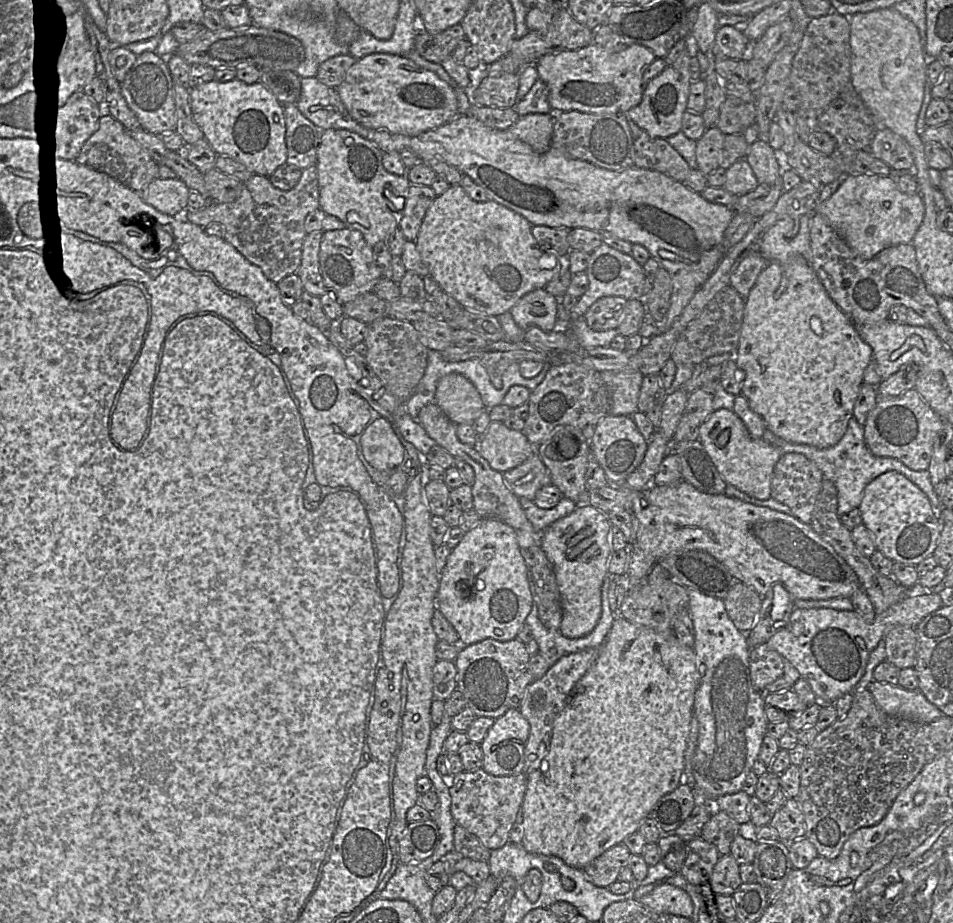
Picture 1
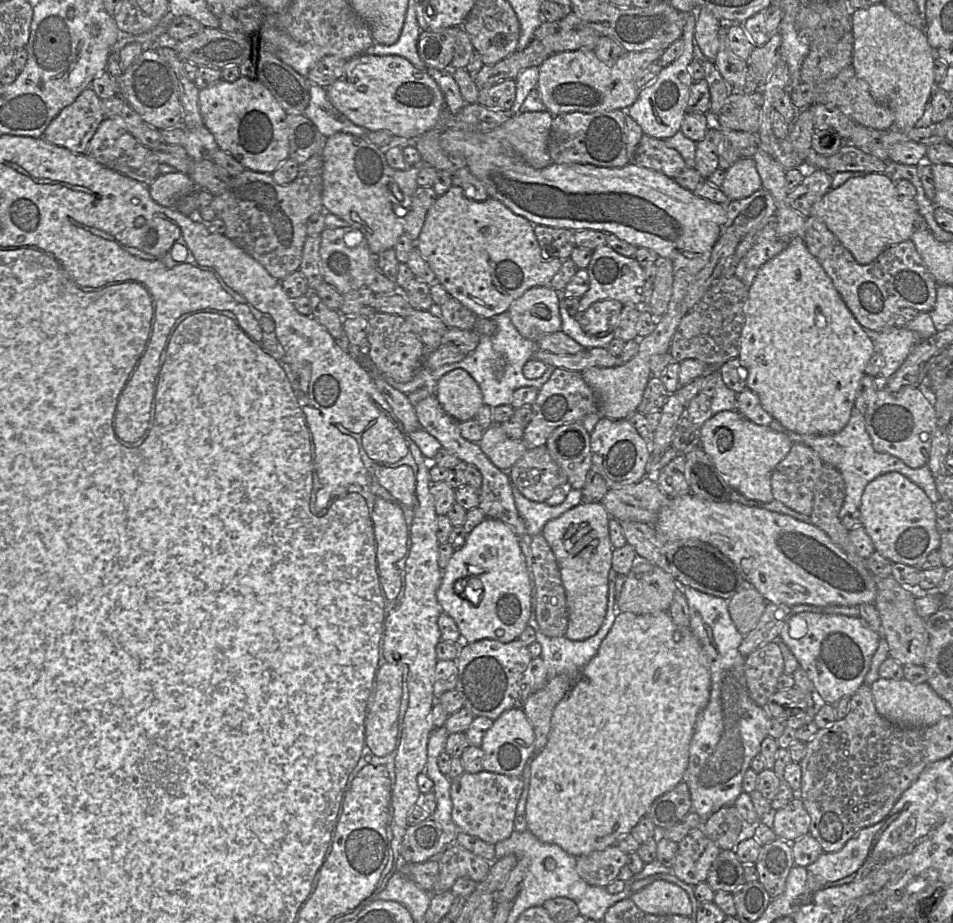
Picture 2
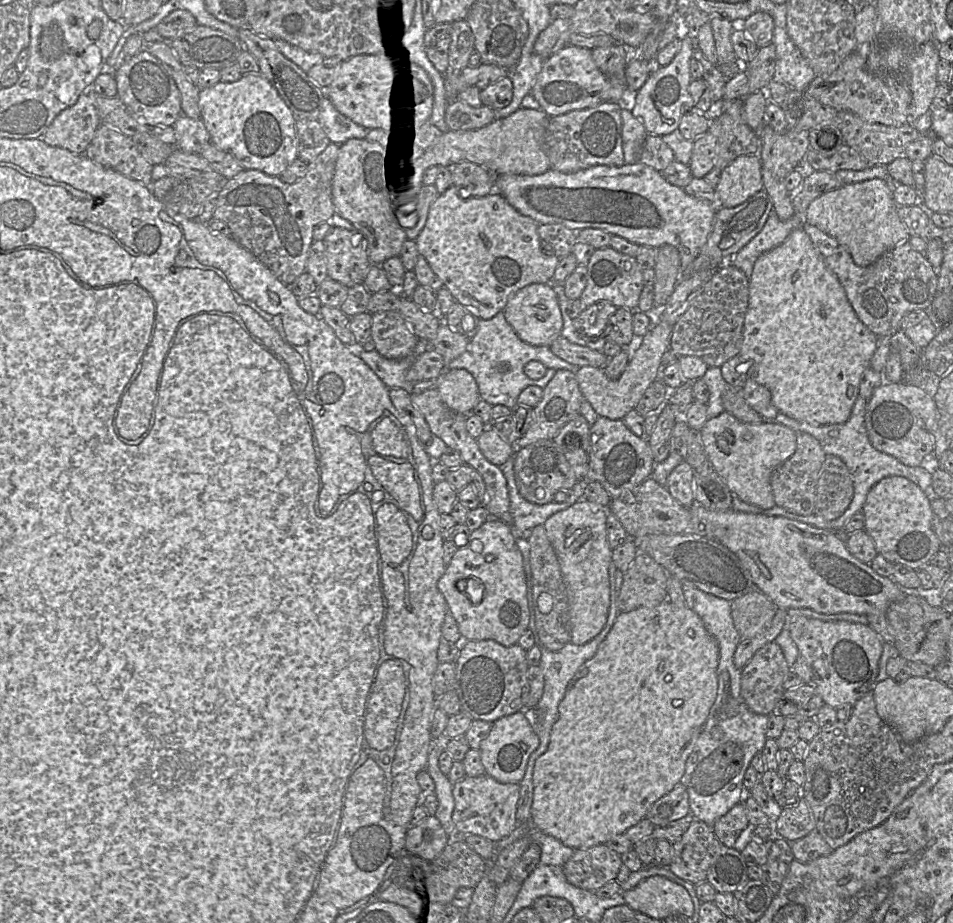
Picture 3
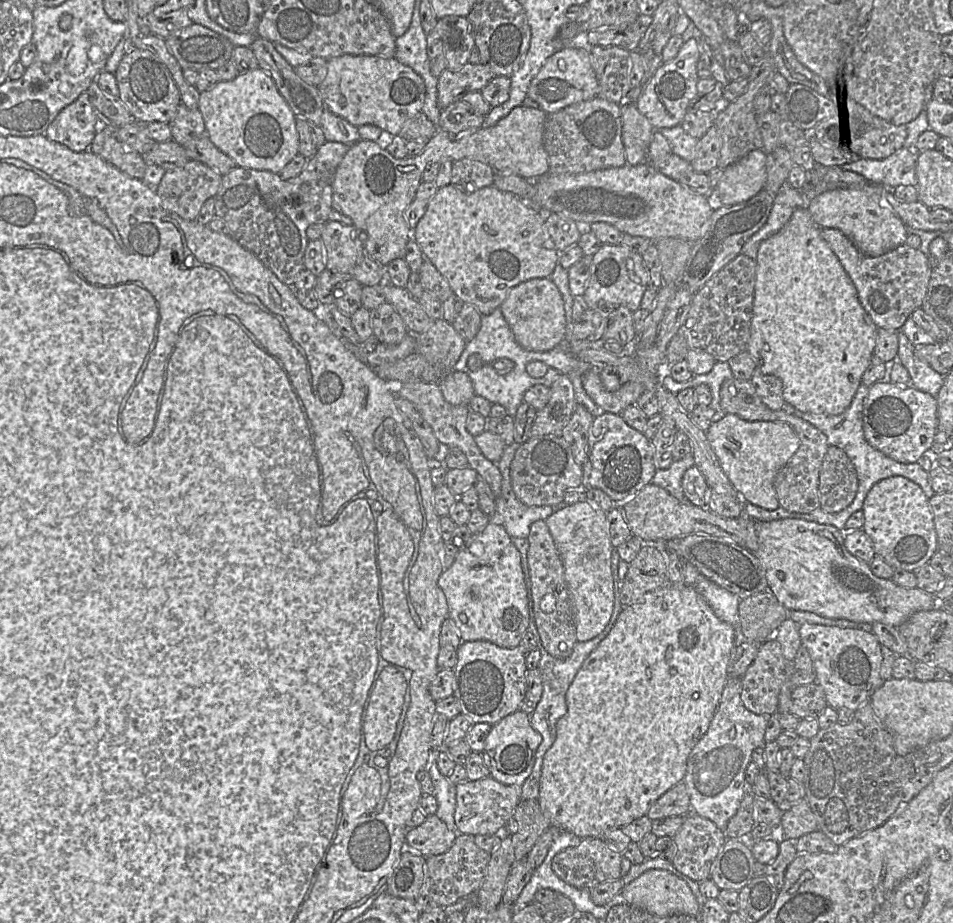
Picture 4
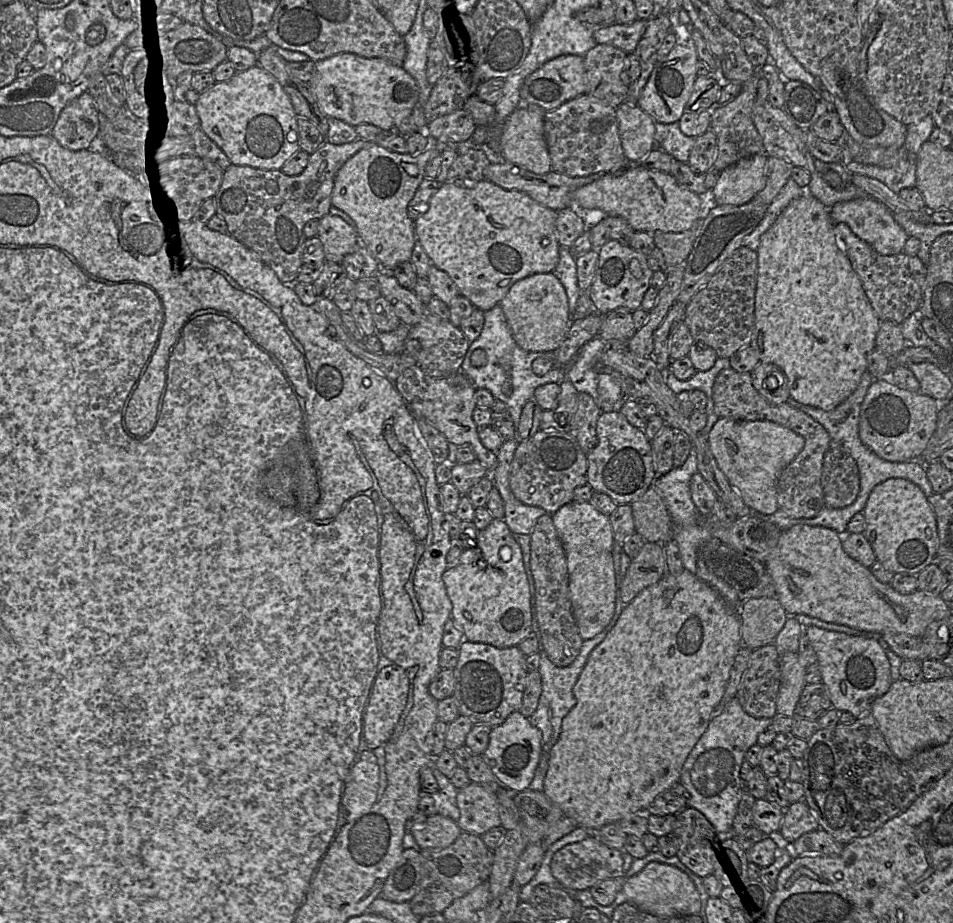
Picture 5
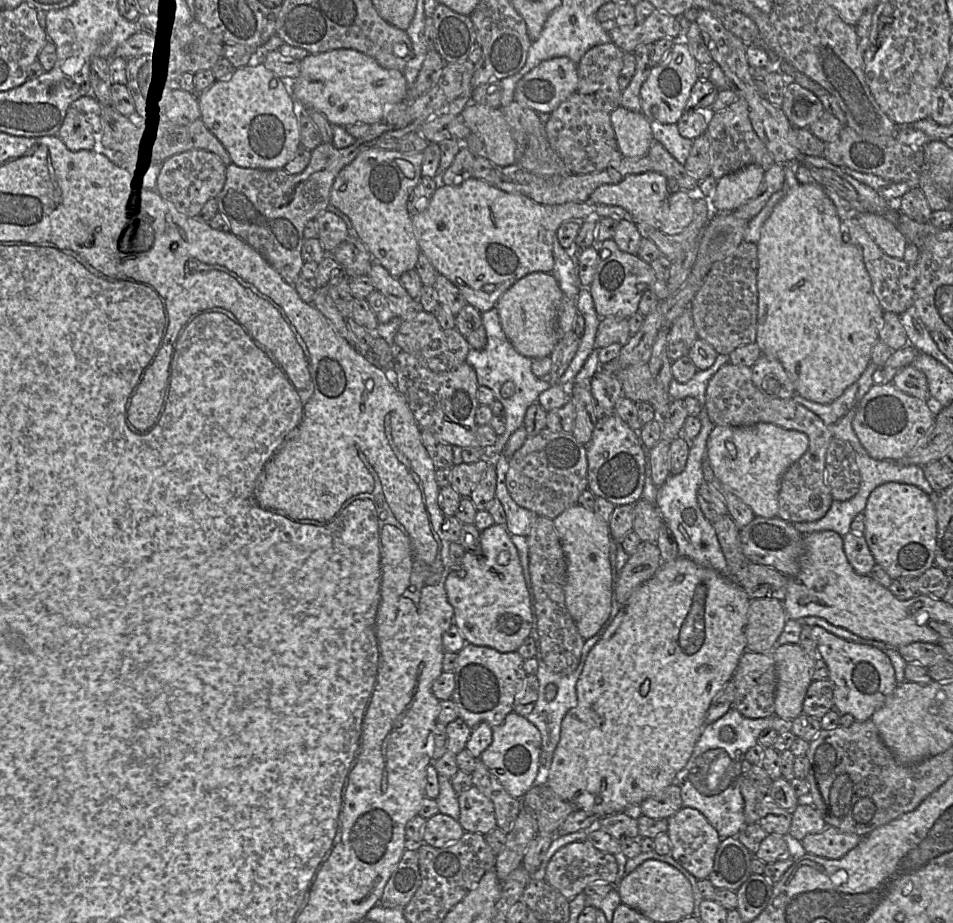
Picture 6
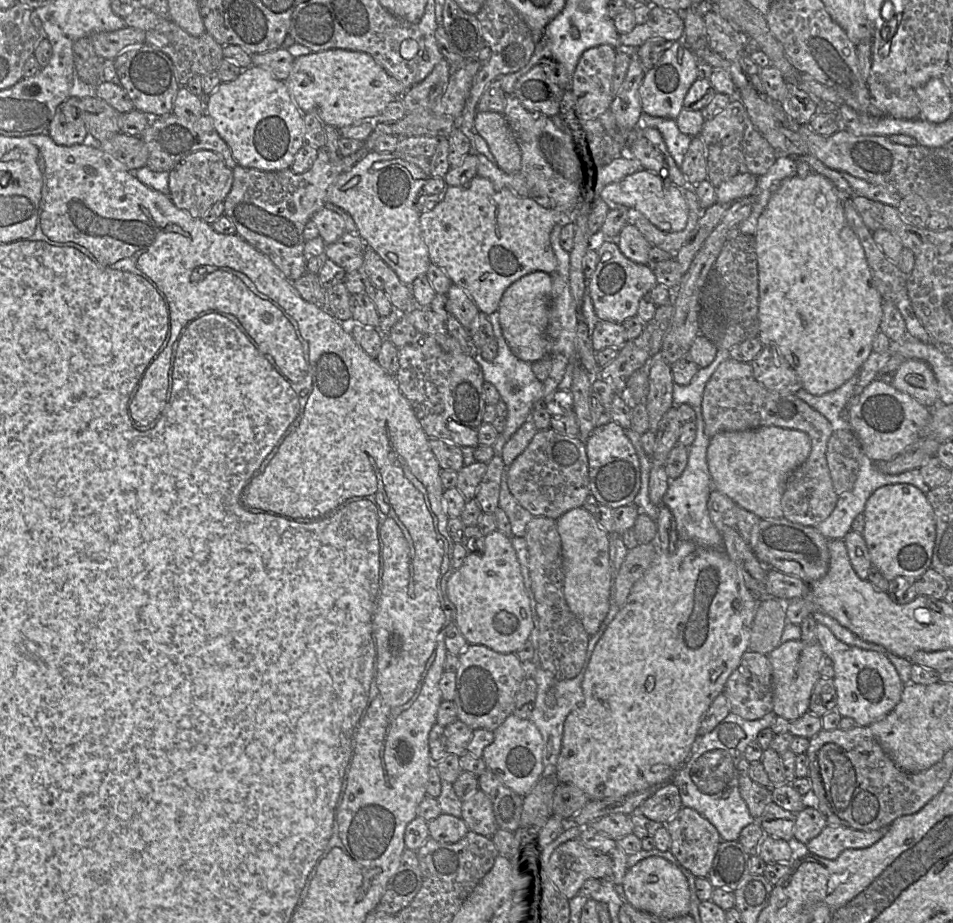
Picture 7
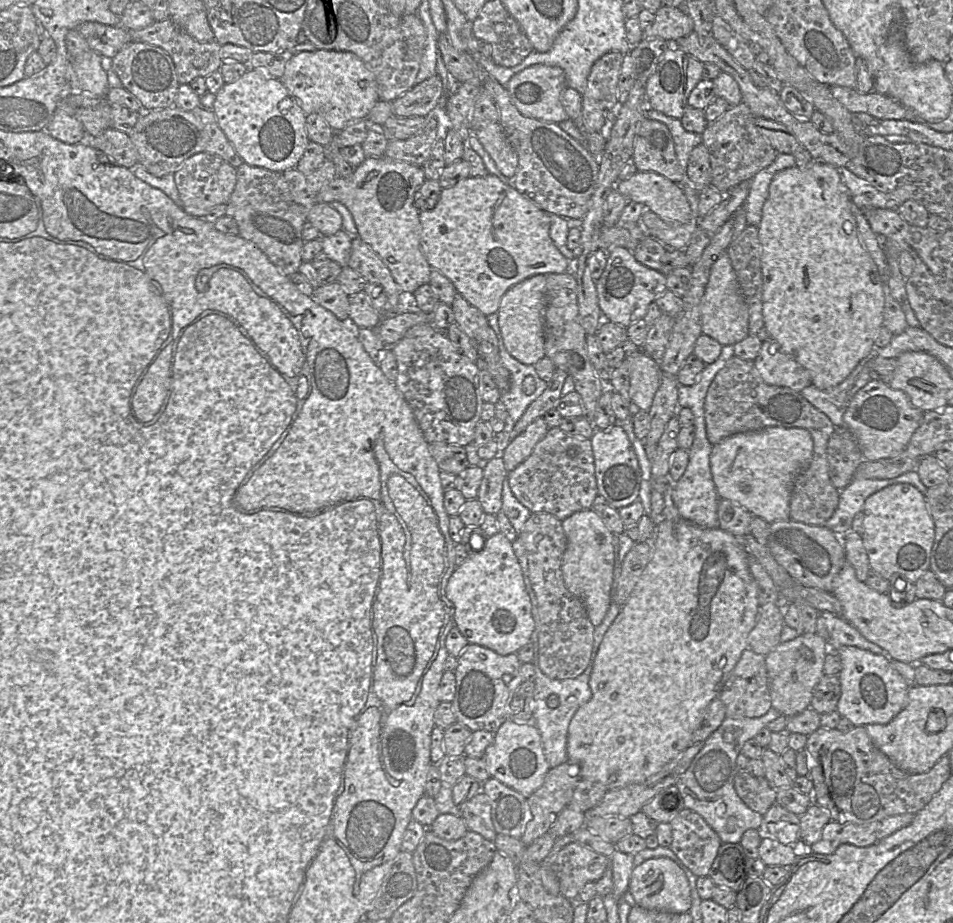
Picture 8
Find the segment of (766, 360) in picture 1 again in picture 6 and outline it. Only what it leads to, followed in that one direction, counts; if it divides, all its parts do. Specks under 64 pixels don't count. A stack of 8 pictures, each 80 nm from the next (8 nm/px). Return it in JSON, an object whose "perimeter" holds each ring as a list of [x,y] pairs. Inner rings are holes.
{"perimeter":[[[817,182],[801,184],[788,188],[784,197],[775,205],[772,213],[762,226],[757,243],[758,271],[758,313],[757,335],[755,342],[762,356],[778,360],[794,384],[796,394],[820,404],[830,404],[855,383],[871,362],[872,349],[879,340],[884,311],[873,292],[871,278],[864,264],[862,250],[851,242],[844,242],[841,233],[842,220],[832,200],[827,196],[823,186]]]}

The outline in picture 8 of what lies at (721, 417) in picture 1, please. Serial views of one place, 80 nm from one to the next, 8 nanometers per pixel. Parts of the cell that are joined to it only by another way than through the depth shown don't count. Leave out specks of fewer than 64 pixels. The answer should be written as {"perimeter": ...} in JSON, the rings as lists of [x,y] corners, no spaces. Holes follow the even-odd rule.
{"perimeter":[[[767,427],[757,431],[734,434],[713,445],[710,469],[719,498],[730,500],[768,524],[790,520],[790,497],[794,481],[810,464],[813,439],[806,429]]]}

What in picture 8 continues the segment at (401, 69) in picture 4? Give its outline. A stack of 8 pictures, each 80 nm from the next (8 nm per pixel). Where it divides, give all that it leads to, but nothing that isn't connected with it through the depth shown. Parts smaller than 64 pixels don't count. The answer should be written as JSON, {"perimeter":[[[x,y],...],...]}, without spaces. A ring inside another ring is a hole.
{"perimeter":[[[318,49],[294,53],[279,80],[306,115],[320,115],[334,131],[366,119],[379,100],[373,72],[352,52]]]}

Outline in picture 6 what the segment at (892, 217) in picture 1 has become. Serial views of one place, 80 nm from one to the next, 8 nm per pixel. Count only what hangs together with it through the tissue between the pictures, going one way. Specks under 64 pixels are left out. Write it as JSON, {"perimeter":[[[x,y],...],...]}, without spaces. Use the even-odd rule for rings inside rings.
{"perimeter":[[[855,213],[855,217],[888,256],[899,260],[903,259],[905,248],[909,242],[896,225],[875,213]]]}

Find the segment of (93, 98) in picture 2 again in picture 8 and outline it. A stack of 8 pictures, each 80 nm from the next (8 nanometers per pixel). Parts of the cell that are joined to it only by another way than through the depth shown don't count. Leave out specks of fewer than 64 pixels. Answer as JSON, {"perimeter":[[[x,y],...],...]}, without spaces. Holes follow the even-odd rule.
{"perimeter":[[[57,107],[45,129],[52,137],[66,144],[77,144],[83,140],[92,143],[94,136],[85,133],[84,126],[73,115]]]}

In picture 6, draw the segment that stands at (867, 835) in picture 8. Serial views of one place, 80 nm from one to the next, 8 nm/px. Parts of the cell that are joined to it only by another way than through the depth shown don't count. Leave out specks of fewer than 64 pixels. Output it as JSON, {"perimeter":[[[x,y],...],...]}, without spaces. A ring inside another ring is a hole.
{"perimeter":[[[827,825],[823,831],[805,836],[801,845],[807,853],[827,859],[840,859],[855,848],[862,838]]]}

